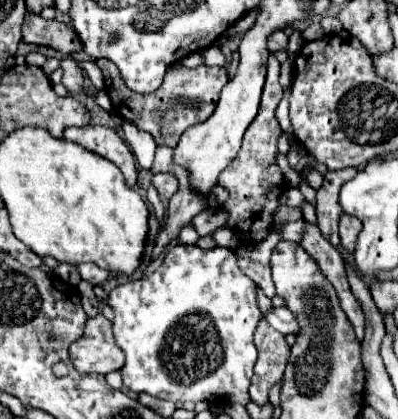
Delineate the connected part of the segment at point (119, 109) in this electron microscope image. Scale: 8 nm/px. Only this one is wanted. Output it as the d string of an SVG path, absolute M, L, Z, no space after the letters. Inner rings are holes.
M98 59L96 65L104 73L106 93L110 97L110 101L112 101L114 111L118 115L122 115L126 121L134 123L138 129L148 131L154 137L156 145L168 145L168 147L176 147L180 135L190 125L202 123L214 113L214 107L218 103L220 91L228 83L226 69L222 69L222 67L202 65L198 69L188 69L188 67L180 65L180 67L172 67L166 73L164 83L162 83L162 87L158 91L154 91L150 95L134 95L134 91L130 91L122 83L122 77L118 75L118 69L114 67L114 63L110 63L108 59Z

